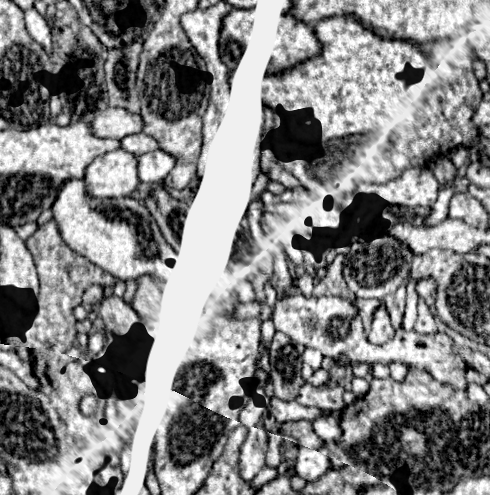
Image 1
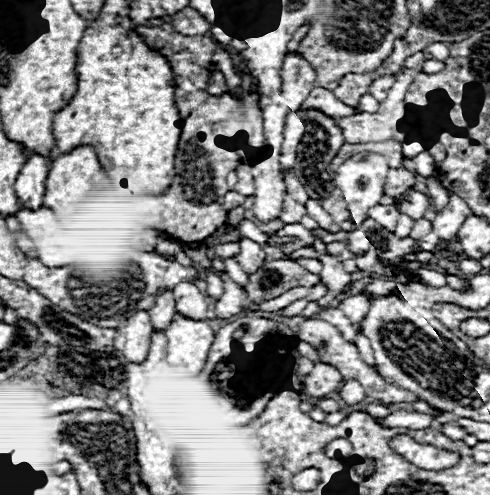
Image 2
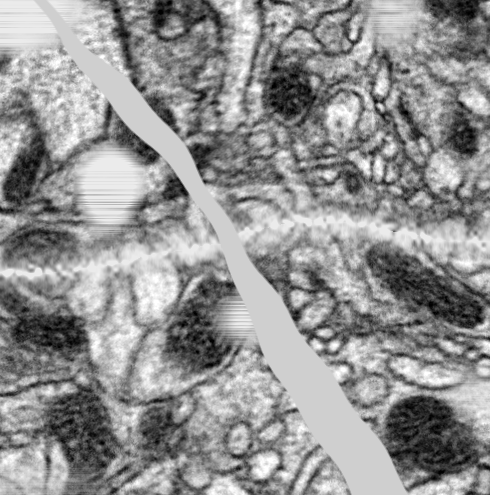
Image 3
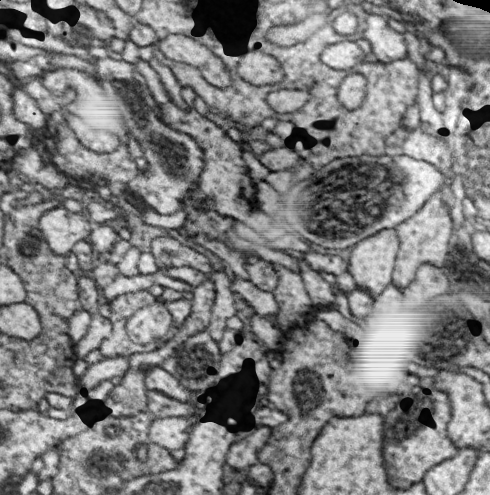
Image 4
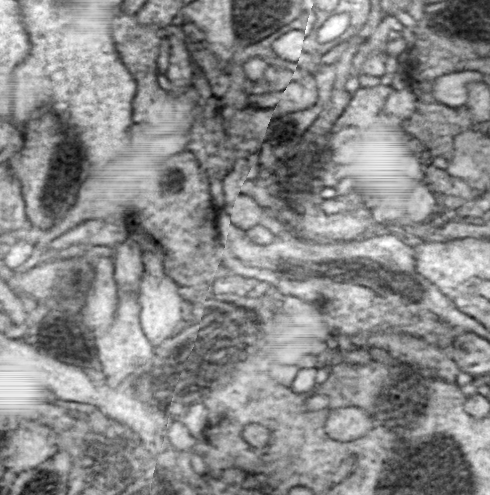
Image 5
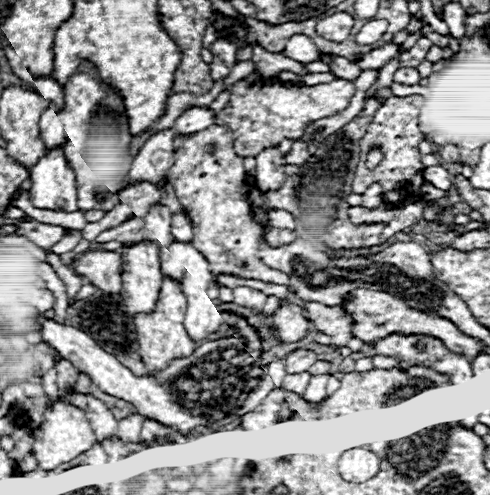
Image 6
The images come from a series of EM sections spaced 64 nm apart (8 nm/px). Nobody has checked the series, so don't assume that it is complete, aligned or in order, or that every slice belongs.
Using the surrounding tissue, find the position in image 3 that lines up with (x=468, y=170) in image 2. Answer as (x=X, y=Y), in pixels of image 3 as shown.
(x=430, y=113)

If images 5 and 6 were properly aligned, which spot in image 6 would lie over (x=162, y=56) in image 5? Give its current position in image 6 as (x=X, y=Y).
(x=207, y=30)

